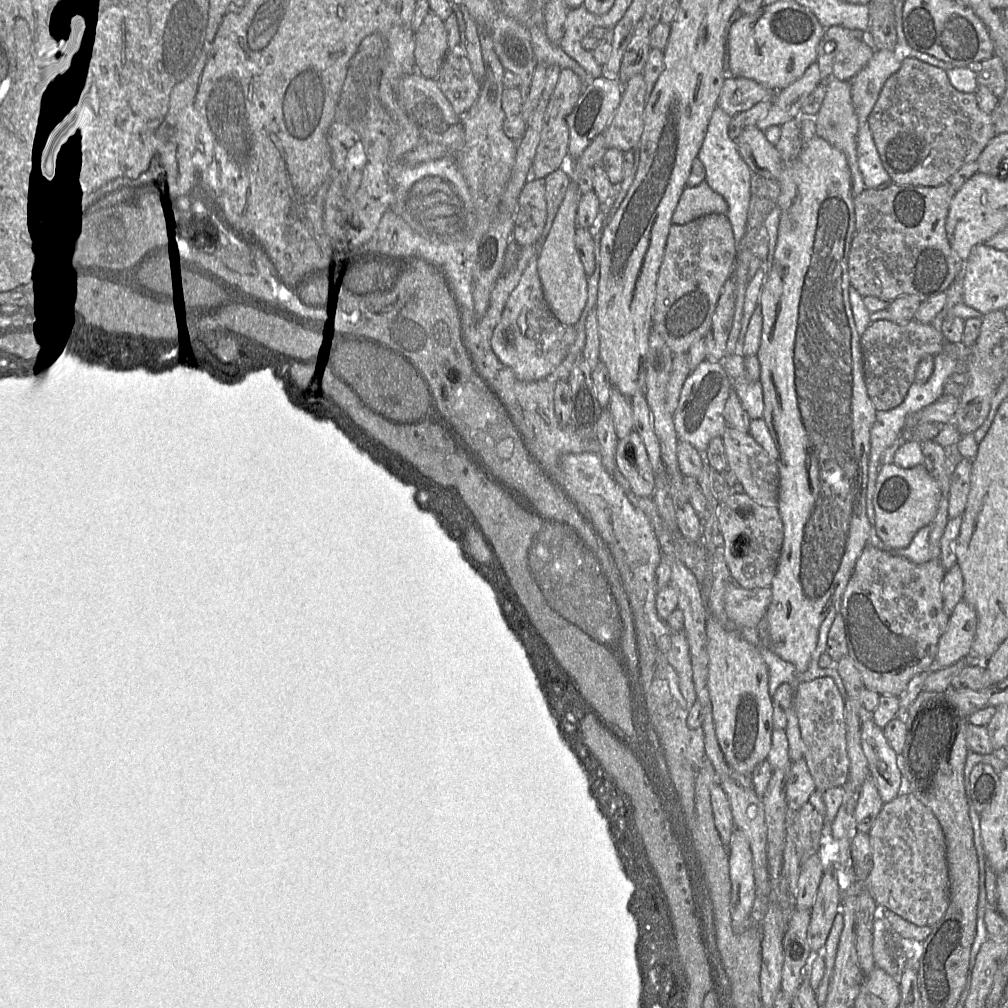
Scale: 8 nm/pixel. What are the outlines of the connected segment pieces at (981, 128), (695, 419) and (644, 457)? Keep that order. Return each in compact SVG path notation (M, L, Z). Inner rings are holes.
M916 58L904 59L899 69L887 79L881 89L878 100L868 117L868 124L882 165L889 174L891 181L898 185L936 187L948 182L962 166L976 161L989 141L996 135L991 115L982 111L978 106L976 92L964 93L958 91L951 85L945 70L922 62Z
M703 360L685 380L673 414L678 439L688 442L700 453L705 453L709 442L715 437L721 437L727 425L724 407L731 391L733 386L722 363Z
M635 430L618 440L616 466L636 495L652 497L655 490L654 473L644 442Z

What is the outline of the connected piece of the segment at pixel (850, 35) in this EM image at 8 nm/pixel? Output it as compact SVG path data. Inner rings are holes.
M841 26L825 29L825 37L832 43L832 76L840 81L849 81L871 59L875 49L861 38L863 31L849 30Z

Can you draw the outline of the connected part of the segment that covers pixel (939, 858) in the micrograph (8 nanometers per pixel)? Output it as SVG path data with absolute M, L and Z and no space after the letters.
M900 793L880 810L869 833L873 865L863 891L867 891L880 909L888 909L916 926L932 927L945 914L949 901L949 877L945 838L934 814L911 793Z

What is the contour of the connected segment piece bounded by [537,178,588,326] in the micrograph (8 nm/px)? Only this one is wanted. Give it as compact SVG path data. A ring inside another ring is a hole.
M571 178L537 261L544 299L554 316L567 326L574 326L579 321L588 298L588 276L575 245L576 215L581 195Z

